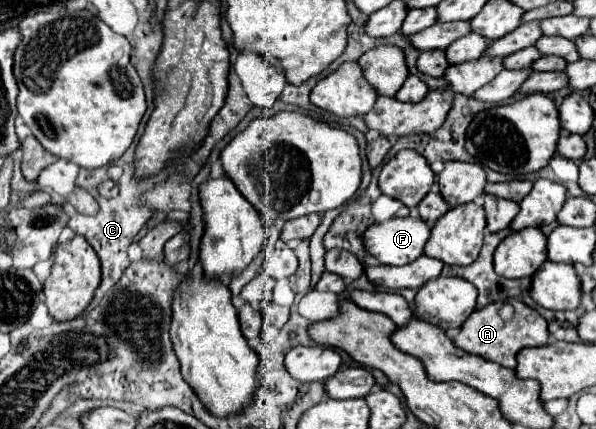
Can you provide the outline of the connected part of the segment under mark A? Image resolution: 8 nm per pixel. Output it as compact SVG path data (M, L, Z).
M509 300L509 304L515 308L511 320L503 320L499 316L499 308L503 306L503 302L493 302L481 310L475 310L461 326L461 332L455 336L453 340L455 346L469 354L477 354L485 360L493 360L505 368L515 368L517 366L515 356L521 348L547 344L549 330L547 330L545 318L535 308L529 308L527 304L523 304L521 300Z

